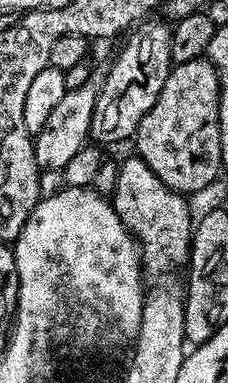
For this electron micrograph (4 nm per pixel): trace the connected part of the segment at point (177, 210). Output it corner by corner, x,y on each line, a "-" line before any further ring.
132,157
118,170
117,187
111,202
119,221
131,232
141,248
141,265
146,276
158,277
184,268
193,247
195,215
189,212
189,203
180,191
173,191
139,157

